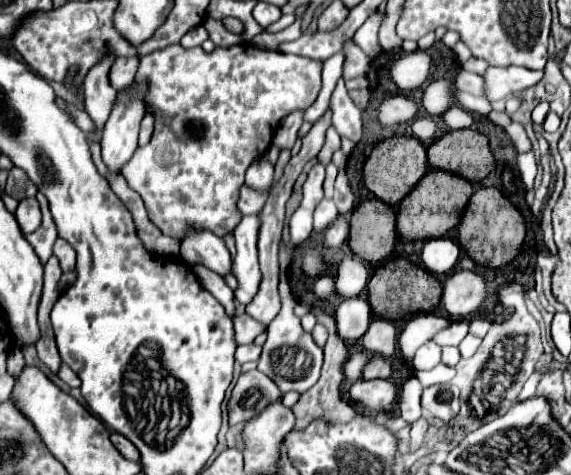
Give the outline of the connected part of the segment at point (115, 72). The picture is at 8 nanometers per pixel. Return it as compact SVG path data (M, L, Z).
M119 57L113 67L111 67L111 73L109 73L109 81L113 85L113 89L125 89L135 73L137 73L137 67L139 67L139 59L137 57Z

